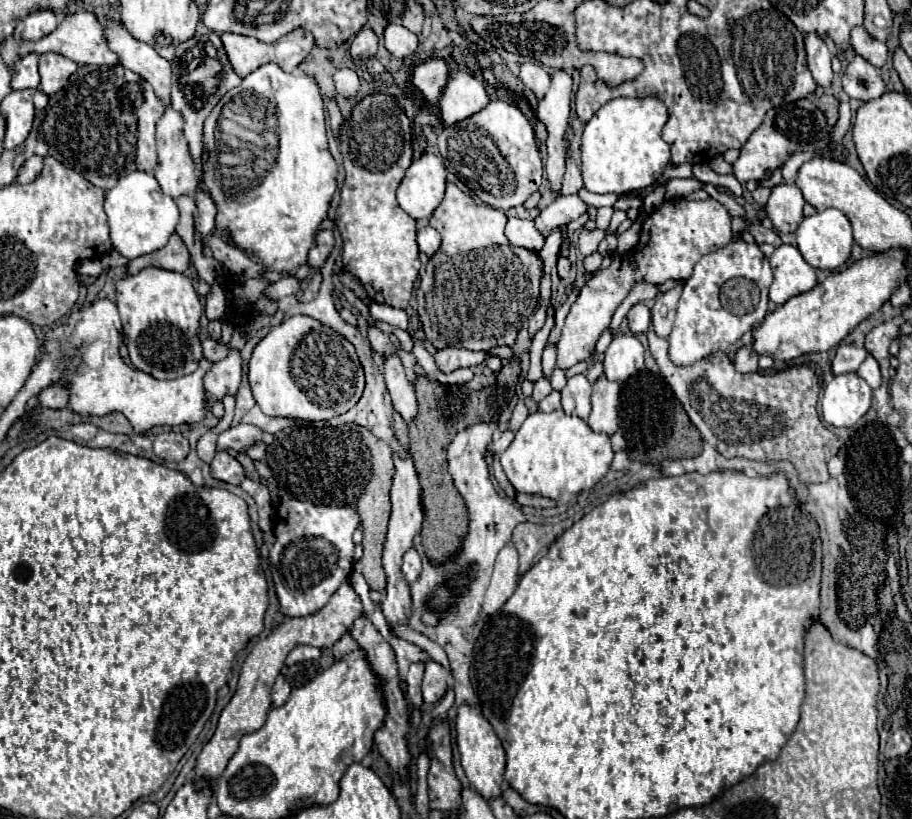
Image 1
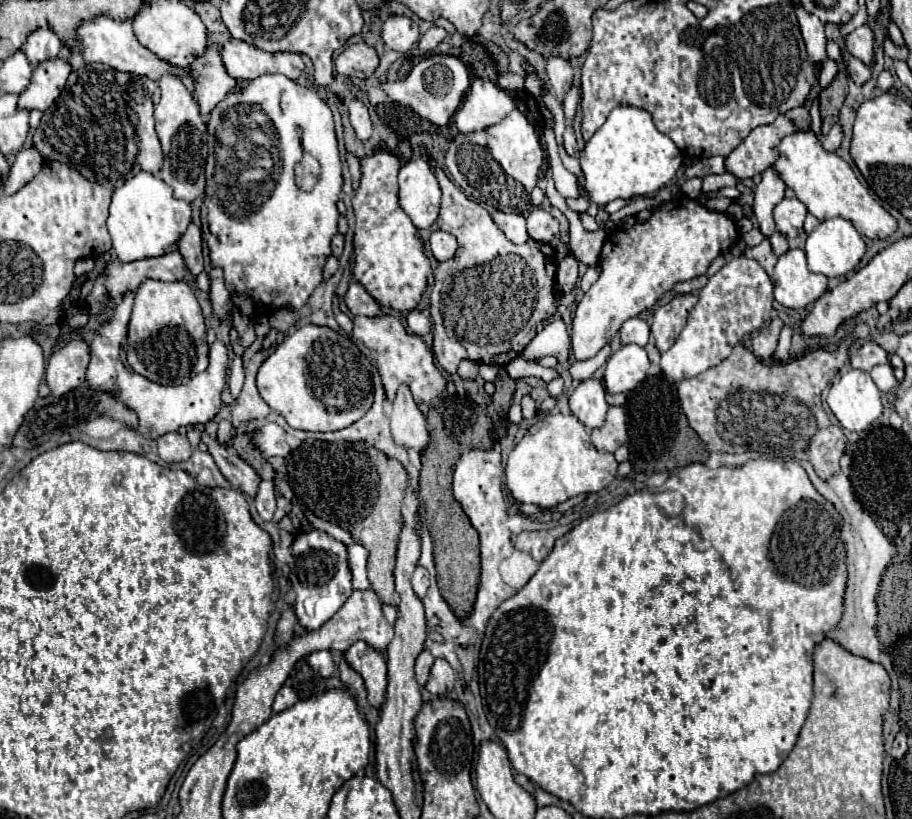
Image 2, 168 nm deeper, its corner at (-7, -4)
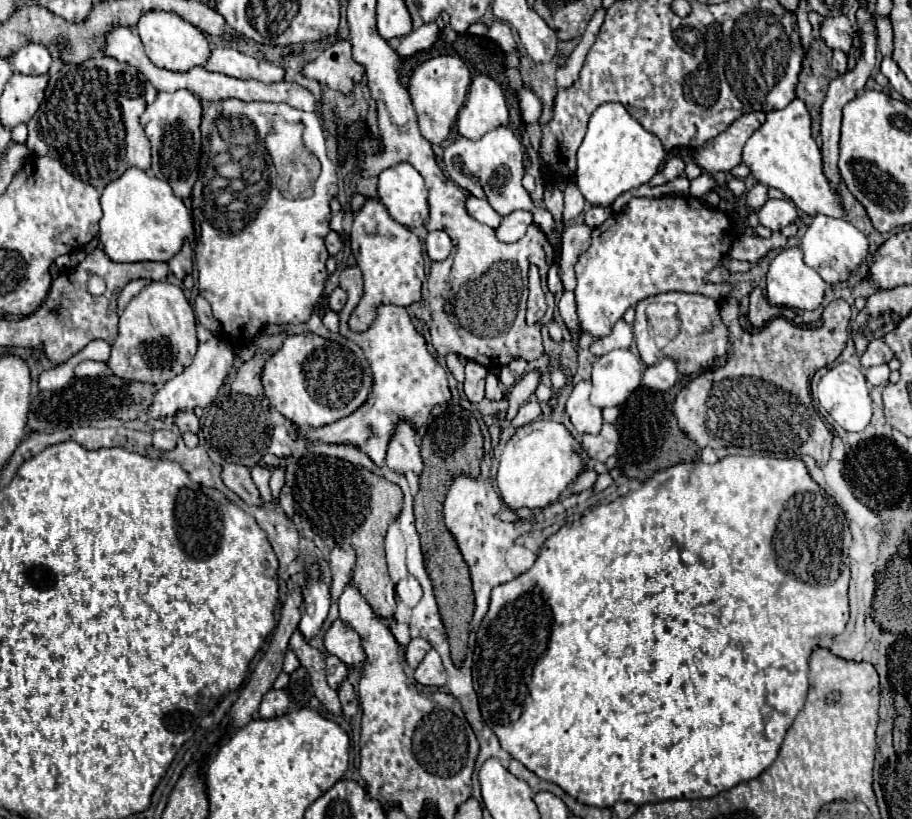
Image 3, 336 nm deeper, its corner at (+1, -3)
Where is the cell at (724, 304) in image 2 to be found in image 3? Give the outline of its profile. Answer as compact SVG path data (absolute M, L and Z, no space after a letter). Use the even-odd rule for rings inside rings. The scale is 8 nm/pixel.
M662 358L658 364L648 366L644 372L644 384L652 390L670 390L680 378L680 370L674 358Z

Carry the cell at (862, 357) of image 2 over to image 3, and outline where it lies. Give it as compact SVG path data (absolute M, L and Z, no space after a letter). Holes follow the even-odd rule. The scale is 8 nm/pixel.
M872 340L866 348L866 352L858 358L862 368L870 368L870 366L878 366L884 362L890 362L894 358L892 350L882 342L882 340Z

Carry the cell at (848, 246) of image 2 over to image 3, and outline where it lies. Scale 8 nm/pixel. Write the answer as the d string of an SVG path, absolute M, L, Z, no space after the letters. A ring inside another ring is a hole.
M814 216L812 224L806 228L800 244L804 252L804 264L814 268L824 282L836 284L850 276L850 272L866 258L868 254L868 240L866 236L854 228L850 222L842 218L828 218L828 216Z

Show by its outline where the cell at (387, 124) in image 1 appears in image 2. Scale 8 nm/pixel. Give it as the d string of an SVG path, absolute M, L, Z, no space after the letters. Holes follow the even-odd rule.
M378 151L360 161L362 183L352 197L356 215L354 229L354 277L366 291L386 309L412 311L422 299L428 283L430 259L424 253L424 243L410 217L398 205L398 157L388 151Z

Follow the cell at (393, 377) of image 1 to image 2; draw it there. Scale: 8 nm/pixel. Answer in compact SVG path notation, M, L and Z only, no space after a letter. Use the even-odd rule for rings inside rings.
M408 387L398 389L388 419L390 419L390 433L396 445L416 449L418 453L426 451L428 447L426 419L420 413L418 405L414 403Z

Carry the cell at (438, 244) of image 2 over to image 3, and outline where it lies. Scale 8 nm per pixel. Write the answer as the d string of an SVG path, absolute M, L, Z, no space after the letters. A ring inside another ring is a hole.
M444 230L428 234L428 238L426 238L426 252L428 252L430 260L434 260L434 262L436 260L446 260L450 250L452 250L452 242L450 242L450 236Z

